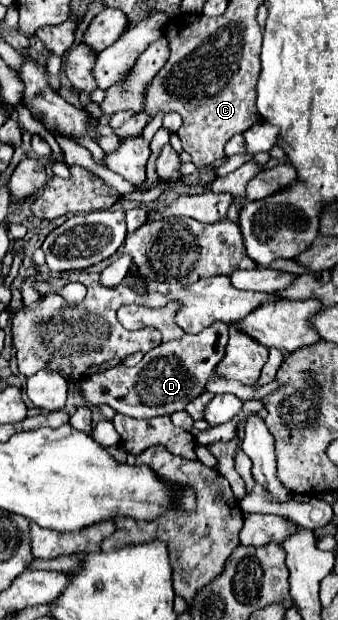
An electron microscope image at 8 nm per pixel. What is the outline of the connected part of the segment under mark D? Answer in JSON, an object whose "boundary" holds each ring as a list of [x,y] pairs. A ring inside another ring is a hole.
{"boundary":[[[211,324],[211,328],[205,328],[199,334],[185,334],[181,338],[161,342],[159,346],[149,350],[145,354],[145,358],[137,366],[133,366],[133,368],[127,368],[127,366],[119,364],[115,368],[101,370],[101,372],[95,372],[95,374],[89,374],[87,378],[83,378],[83,382],[81,382],[81,396],[83,396],[83,400],[85,400],[85,404],[89,408],[107,404],[107,406],[115,408],[119,414],[125,414],[125,416],[131,416],[131,418],[171,416],[173,412],[183,410],[189,400],[193,400],[195,396],[205,392],[203,386],[205,386],[205,382],[211,376],[215,376],[215,366],[223,358],[227,340],[229,340],[229,326],[227,324]]]}

